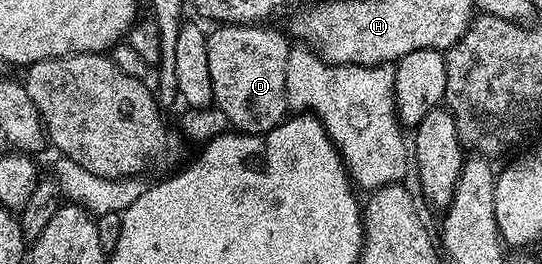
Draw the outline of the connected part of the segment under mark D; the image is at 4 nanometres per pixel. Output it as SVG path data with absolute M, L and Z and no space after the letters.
M219 25L207 36L213 103L225 113L228 124L239 133L263 135L283 122L289 111L286 67L293 47L287 44L286 34L278 35L269 28L267 25Z

